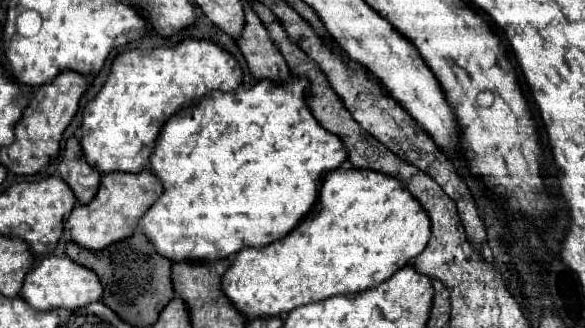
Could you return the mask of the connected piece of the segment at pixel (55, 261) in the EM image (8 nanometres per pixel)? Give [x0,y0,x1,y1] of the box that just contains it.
[21,256,101,310]

